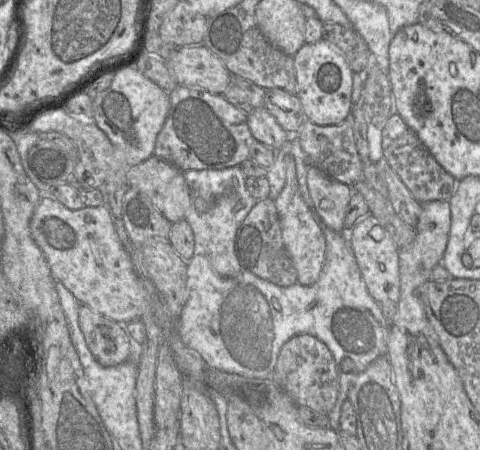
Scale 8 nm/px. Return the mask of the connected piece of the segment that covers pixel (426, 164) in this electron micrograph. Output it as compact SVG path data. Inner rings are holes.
M398 114L391 116L382 128L381 146L383 157L416 200L420 203L450 200L459 181L437 163L426 146Z

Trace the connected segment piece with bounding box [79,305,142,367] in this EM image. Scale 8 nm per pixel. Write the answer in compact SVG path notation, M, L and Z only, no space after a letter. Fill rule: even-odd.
M86 305L80 306L79 324L90 352L100 365L110 367L134 361L138 366L142 343L132 340L125 324L120 324Z

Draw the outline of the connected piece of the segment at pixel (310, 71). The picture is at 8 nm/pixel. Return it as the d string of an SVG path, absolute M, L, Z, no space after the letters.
M327 40L305 43L293 56L297 96L309 121L317 125L342 123L352 109L353 71L338 48Z

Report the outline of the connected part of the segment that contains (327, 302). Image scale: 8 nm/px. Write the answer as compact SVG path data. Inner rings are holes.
M232 166L223 169L188 170L183 172L183 174L191 194L191 205L186 211L184 219L190 224L193 230L195 248L192 258L187 261L187 299L179 318L175 323L174 333L188 348L196 351L205 361L207 366L248 378L272 378L282 346L290 338L300 334L310 334L322 341L332 353L336 363L338 364L339 372L348 372L348 374L354 378L358 373L364 371L376 358L386 356L391 320L388 320L384 316L380 304L376 302L367 291L352 251L347 232L335 232L327 227L322 221L319 221L326 240L326 254L318 280L311 285L301 285L296 283L287 287L278 286L256 276L249 270L245 269L245 267L242 267L238 262L235 253L236 232L257 201L246 188L246 176L242 172L241 168L239 166Z

